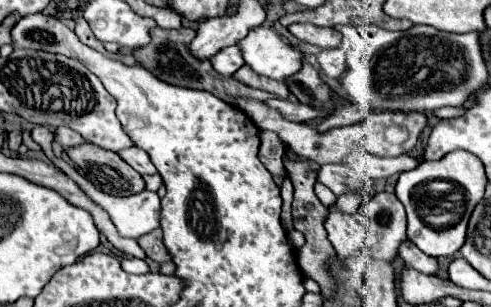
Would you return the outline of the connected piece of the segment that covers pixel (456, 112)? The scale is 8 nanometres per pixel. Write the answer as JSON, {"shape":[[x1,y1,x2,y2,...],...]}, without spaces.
{"shape":[[463,106,460,107,443,107,433,112,433,115,440,119,455,118,463,115,466,108]]}

